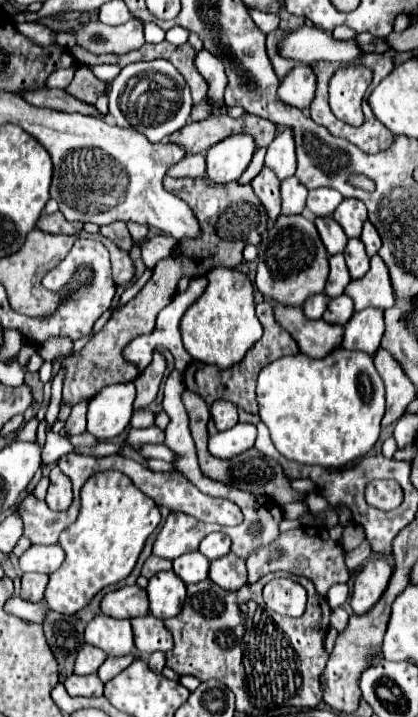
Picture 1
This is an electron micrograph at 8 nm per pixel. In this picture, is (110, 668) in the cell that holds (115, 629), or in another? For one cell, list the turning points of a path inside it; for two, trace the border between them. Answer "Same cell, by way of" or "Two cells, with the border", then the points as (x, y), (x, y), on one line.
Two cells, with the border (107, 657), (134, 654)

